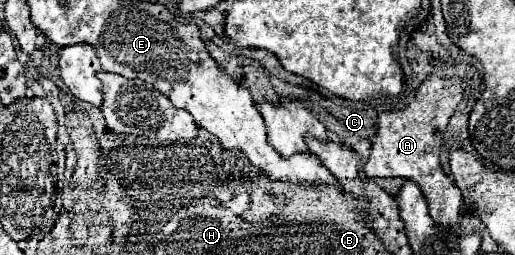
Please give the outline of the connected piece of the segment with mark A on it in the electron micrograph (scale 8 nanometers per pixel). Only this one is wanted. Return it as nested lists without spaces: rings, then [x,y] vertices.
[[[427,76],[417,88],[411,104],[407,104],[403,110],[379,114],[371,156],[363,166],[367,178],[397,176],[397,178],[413,180],[427,198],[431,218],[441,226],[455,226],[461,216],[461,204],[463,204],[459,188],[449,180],[449,176],[443,172],[439,162],[443,132],[461,96],[463,96],[463,88],[459,78]]]

